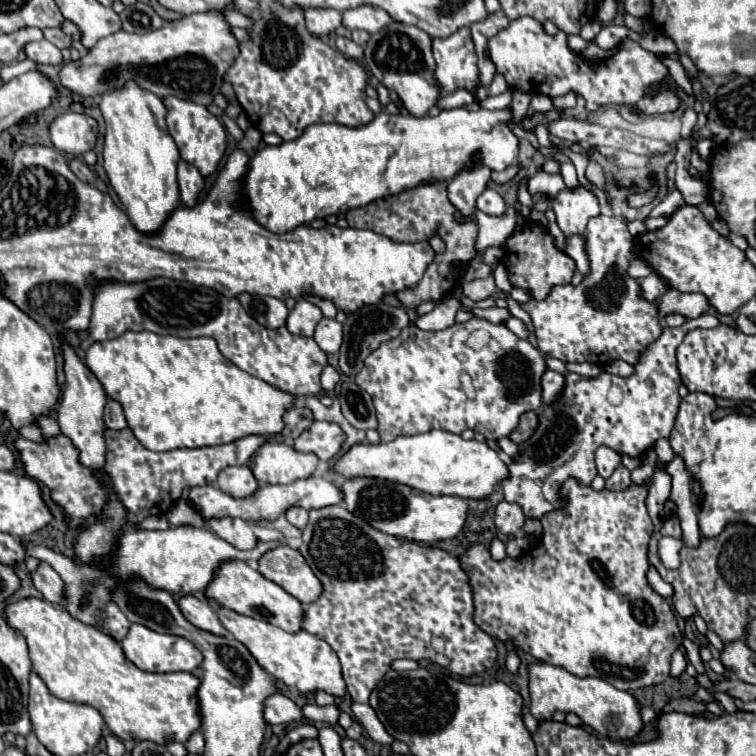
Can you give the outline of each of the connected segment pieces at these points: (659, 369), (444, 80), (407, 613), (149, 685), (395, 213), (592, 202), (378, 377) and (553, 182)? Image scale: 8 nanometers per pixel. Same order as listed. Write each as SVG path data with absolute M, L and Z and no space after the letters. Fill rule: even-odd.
M703 313L699 319L689 319L683 327L665 325L661 337L639 353L635 371L629 377L615 377L605 371L597 377L565 373L561 395L553 403L543 403L537 415L539 425L535 433L519 445L521 453L509 463L509 477L499 483L505 501L519 503L525 517L541 519L545 513L561 509L567 503L561 495L561 483L573 477L583 487L591 485L597 477L593 467L597 447L607 445L621 455L641 457L659 437L669 437L681 401L677 393L681 377L677 371L675 349L687 331L719 325L719 319L711 313Z
M459 29L447 39L433 39L433 51L435 51L435 61L437 61L435 79L439 79L439 87L443 95L449 95L457 87L465 87L467 91L475 89L479 71L477 71L477 57L475 57L469 29Z
M329 505L329 507L323 507L323 509L313 509L309 511L309 523L307 527L303 529L303 545L299 547L301 555L305 557L305 561L309 563L309 567L313 569L313 573L321 579L323 583L323 595L307 605L307 611L303 611L303 623L301 627L307 629L309 633L317 635L319 639L327 641L333 651L337 653L339 661L341 661L341 667L343 667L343 679L347 683L347 691L349 695L353 697L355 703L367 703L369 701L369 695L371 691L375 689L375 685L383 679L383 675L389 671L389 665L395 661L395 659L401 659L401 657L407 657L407 659L429 659L445 669L449 669L451 673L457 673L461 677L469 677L469 675L475 675L475 673L481 673L485 669L491 669L495 665L495 641L491 635L487 635L483 629L479 629L473 621L473 587L469 583L469 575L467 571L463 569L463 565L459 563L459 559L455 559L453 555L449 555L447 551L439 549L439 547L429 547L429 545L419 545L415 541L407 541L407 539L397 539L393 535L387 535L387 533L381 533L377 529L373 529L367 521L355 517L353 513L349 513L345 507L341 505Z
M21 599L19 603L7 605L7 623L21 631L21 635L27 641L29 655L33 661L33 669L41 675L41 679L47 683L49 691L65 701L73 703L85 703L101 711L107 727L117 735L119 739L139 739L139 741L153 741L159 745L167 745L171 741L185 743L195 731L201 729L201 711L199 711L199 685L201 679L193 673L147 673L141 671L135 663L131 663L121 643L115 641L111 635L101 633L95 627L87 627L83 623L75 623L67 611L53 607L51 603L43 599Z
M447 181L423 183L423 185L407 189L403 193L377 199L365 207L349 209L347 221L349 221L349 227L371 229L371 231L381 233L381 235L385 235L393 241L399 241L399 243L429 241L435 233L445 241L445 251L435 255L435 259L427 267L423 279L415 287L395 293L399 303L407 309L415 309L419 303L425 303L425 301L439 303L449 293L453 293L459 285L461 275L463 275L461 269L467 267L471 263L471 259L479 253L475 247L475 243L477 243L477 221L473 217L459 219L457 209L451 205L451 201L447 197Z
M583 185L573 189L565 187L553 197L553 211L565 235L583 235L587 221L599 215L599 201L595 193Z
M465 321L455 323L449 329L443 331L421 331L415 325L409 325L401 331L399 337L381 343L367 359L363 371L355 377L357 385L365 389L373 405L377 409L377 421L379 421L379 435L381 441L391 441L397 435L415 435L415 433L427 433L431 429L445 429L451 433L461 433L465 429L473 429L485 435L485 439L499 439L507 437L519 423L521 413L535 411L541 407L541 385L539 379L543 371L547 369L543 355L537 347L533 347L527 339L519 339L513 335L503 323L489 323L489 321ZM475 329L489 331L491 339L485 347L473 349L467 345L467 339ZM461 375L469 375L475 387L475 397L469 399L465 395L465 389L461 385Z
M539 171L537 175L531 177L529 181L529 193L535 195L535 193L547 193L547 195L555 195L561 187L559 185L565 185L563 183L563 177L561 175L551 175L551 173L545 173L545 171Z

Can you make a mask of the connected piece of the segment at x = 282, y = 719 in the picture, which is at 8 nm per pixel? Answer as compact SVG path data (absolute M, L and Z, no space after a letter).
M273 693L265 699L265 721L269 725L301 721L301 717L303 717L301 709L291 699L287 699L285 695Z

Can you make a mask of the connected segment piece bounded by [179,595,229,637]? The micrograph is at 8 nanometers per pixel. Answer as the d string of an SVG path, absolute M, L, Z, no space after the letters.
M183 595L179 599L179 607L181 607L181 613L183 617L193 623L195 627L203 629L203 631L209 631L213 635L229 635L229 631L221 625L217 613L213 611L210 603L206 598L197 599L195 595Z

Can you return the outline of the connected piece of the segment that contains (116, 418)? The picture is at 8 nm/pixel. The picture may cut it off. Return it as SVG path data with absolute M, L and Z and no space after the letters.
M107 399L107 405L105 405L105 425L109 429L123 429L123 427L127 427L127 421L125 421L125 415L123 415L123 407L115 399Z

